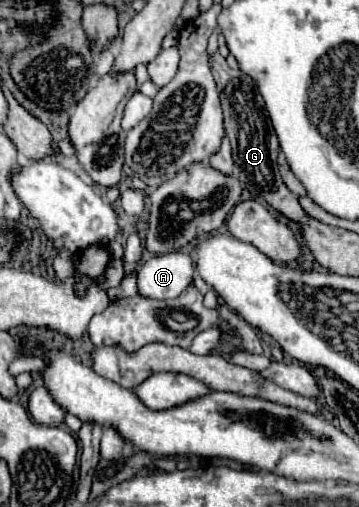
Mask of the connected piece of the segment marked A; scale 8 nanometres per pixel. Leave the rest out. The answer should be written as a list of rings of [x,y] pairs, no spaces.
[[[188,253],[152,257],[138,271],[140,295],[152,299],[174,299],[194,279],[194,259]]]

